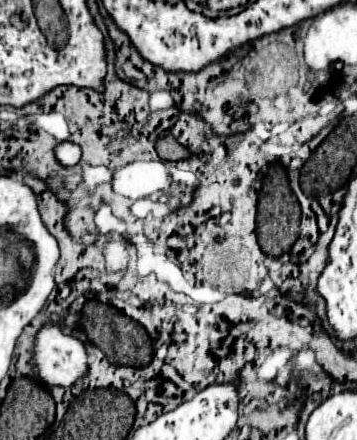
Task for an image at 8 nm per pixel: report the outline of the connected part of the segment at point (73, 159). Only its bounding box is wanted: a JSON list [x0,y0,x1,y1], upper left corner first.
[56,142,80,168]

